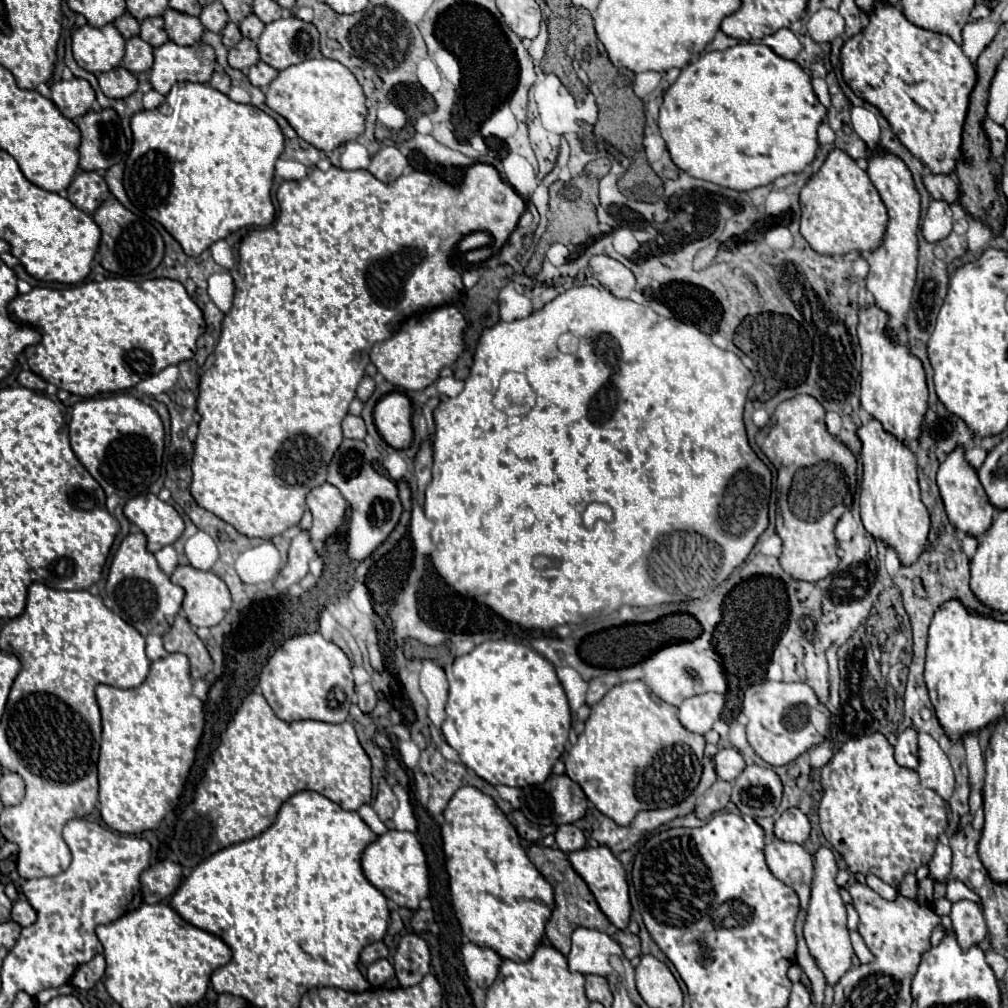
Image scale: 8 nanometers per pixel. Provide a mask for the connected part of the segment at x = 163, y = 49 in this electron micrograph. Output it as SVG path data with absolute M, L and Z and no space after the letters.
M171 41L153 51L155 63L151 67L151 85L161 95L167 95L171 85L179 81L207 83L215 67L215 53L209 45L181 47Z

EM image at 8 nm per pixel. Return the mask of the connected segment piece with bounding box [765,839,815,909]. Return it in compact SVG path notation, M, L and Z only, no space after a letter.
M773 839L765 845L765 859L771 873L797 891L801 907L805 909L811 897L811 883L815 875L813 857L809 851L803 845Z

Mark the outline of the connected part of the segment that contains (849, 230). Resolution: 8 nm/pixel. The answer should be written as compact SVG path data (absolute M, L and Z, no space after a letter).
M833 149L827 155L821 169L801 189L799 202L801 211L803 211L803 215L800 217L800 233L817 253L821 253L821 255L845 255L853 249L873 251L881 245L885 225L887 225L887 209L879 197L879 191L871 183L869 175L845 151Z

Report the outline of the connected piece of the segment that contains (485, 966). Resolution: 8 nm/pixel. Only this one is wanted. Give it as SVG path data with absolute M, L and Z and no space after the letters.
M465 943L461 947L461 955L469 979L475 981L479 987L489 989L499 973L501 957L493 949L479 947L475 943Z

